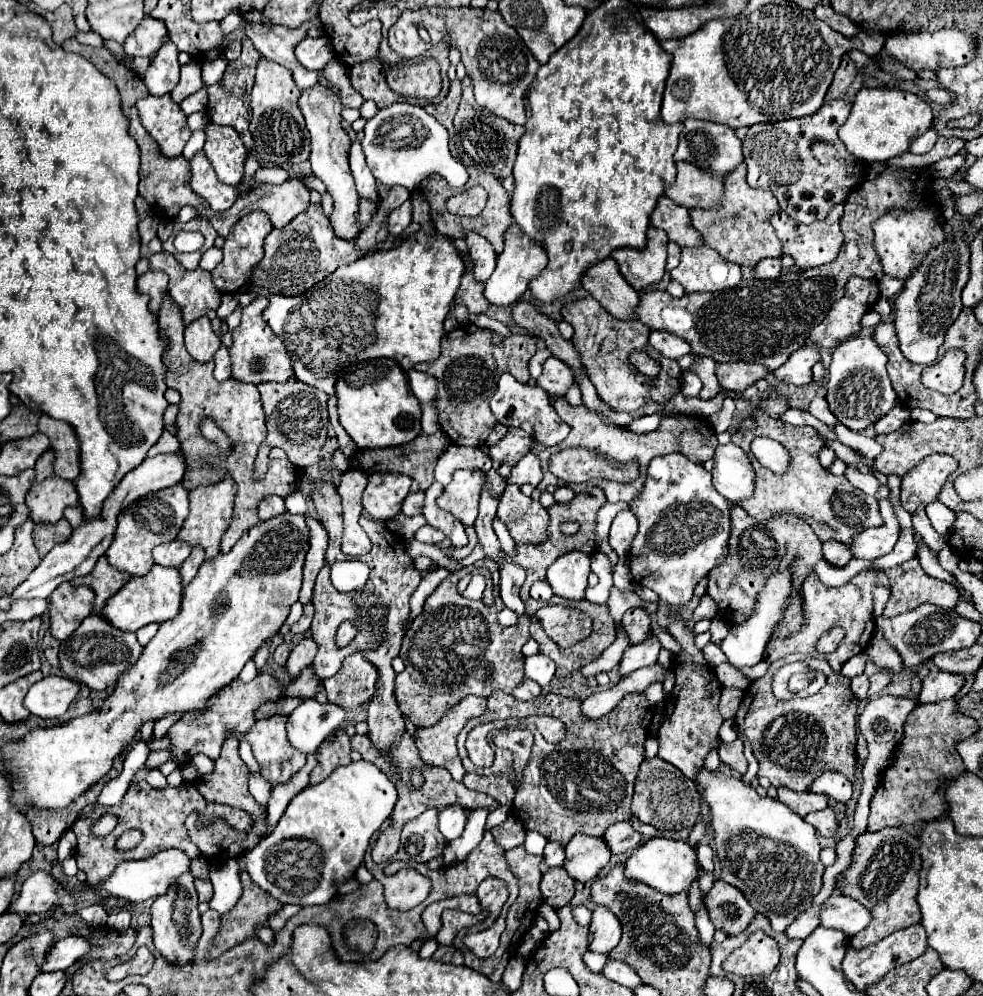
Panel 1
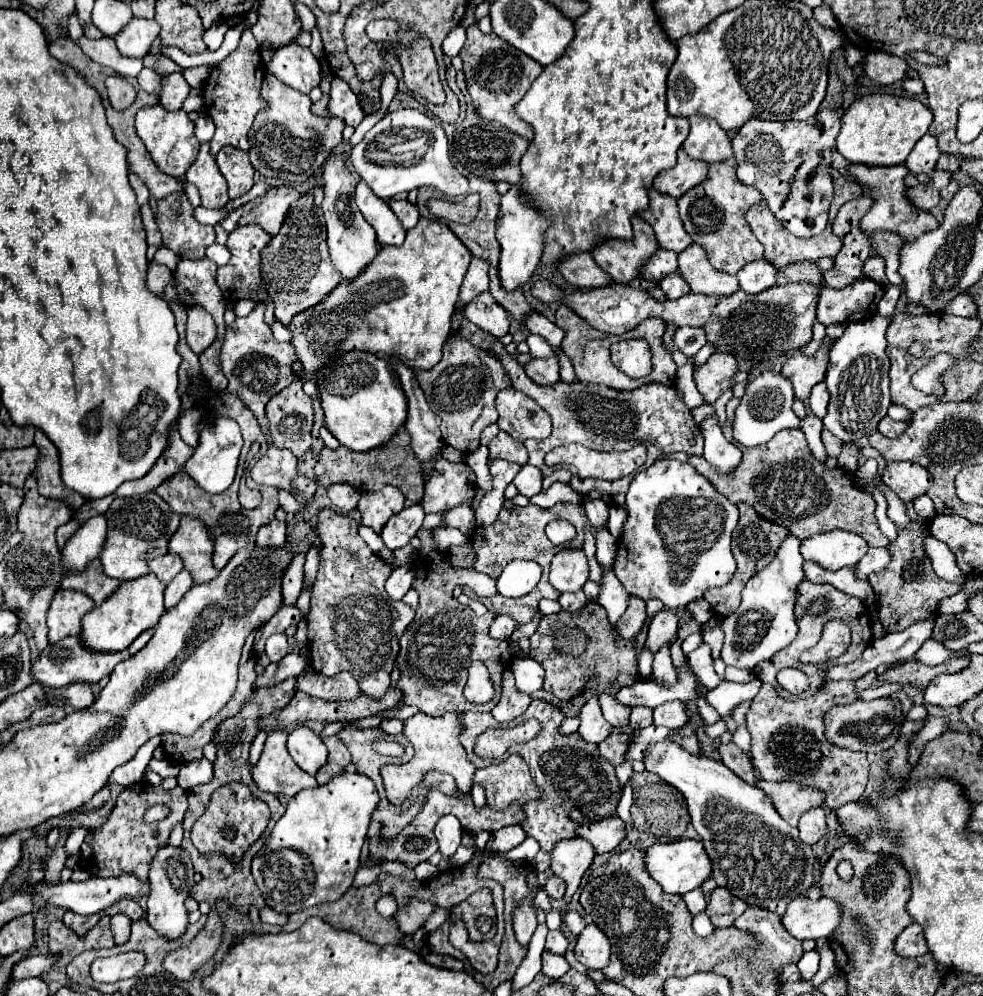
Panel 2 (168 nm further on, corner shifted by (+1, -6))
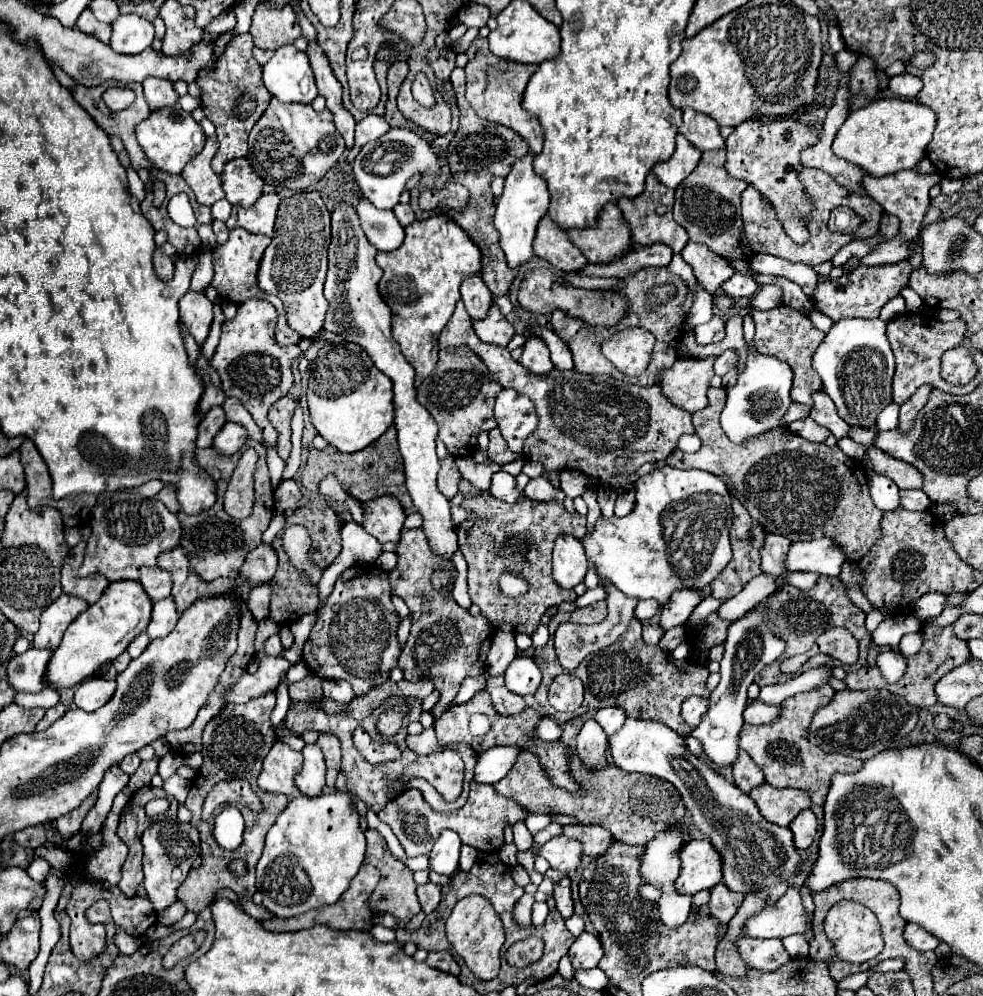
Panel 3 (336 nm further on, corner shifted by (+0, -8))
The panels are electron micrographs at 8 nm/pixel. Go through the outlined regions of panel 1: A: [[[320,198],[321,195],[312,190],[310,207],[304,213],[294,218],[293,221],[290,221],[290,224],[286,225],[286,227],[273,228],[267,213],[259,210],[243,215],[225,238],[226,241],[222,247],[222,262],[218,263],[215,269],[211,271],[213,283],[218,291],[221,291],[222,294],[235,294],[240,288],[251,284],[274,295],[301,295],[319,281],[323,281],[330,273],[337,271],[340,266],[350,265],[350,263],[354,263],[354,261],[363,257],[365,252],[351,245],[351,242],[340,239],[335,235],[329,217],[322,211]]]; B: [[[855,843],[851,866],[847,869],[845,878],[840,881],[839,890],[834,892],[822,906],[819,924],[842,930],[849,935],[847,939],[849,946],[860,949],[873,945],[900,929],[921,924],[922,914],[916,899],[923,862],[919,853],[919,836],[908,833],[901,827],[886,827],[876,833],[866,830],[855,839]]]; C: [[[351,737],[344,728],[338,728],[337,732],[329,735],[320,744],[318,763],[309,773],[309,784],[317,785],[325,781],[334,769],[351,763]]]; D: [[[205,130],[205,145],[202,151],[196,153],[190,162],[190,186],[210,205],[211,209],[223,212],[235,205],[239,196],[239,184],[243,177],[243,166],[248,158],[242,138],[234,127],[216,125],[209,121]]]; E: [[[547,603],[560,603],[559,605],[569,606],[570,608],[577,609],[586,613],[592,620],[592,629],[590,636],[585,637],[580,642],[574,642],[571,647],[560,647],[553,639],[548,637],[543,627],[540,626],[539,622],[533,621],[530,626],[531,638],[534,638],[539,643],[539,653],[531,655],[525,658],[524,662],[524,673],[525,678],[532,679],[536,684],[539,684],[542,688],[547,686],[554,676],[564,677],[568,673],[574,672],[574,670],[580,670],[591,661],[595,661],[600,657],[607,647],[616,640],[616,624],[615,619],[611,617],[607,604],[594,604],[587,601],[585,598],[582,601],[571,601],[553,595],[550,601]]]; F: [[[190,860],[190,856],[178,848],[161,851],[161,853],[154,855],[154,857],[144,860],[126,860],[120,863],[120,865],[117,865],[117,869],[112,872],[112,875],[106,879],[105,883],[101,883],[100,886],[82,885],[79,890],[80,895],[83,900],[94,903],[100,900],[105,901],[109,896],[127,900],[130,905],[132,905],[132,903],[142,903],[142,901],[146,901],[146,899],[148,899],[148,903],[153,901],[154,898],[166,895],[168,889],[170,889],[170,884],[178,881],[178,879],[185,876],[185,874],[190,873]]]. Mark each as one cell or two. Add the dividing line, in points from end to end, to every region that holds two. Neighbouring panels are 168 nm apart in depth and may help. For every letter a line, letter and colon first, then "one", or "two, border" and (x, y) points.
A: two, border (272, 227), (263, 241), (263, 257), (250, 271), (249, 283)
B: two, border (837, 891), (857, 900), (872, 915), (872, 920), (864, 928), (849, 937)
C: one
D: two, border (203, 150), (216, 176), (227, 184), (238, 186)
E: two, border (539, 653), (545, 654), (555, 664), (555, 675)
F: one

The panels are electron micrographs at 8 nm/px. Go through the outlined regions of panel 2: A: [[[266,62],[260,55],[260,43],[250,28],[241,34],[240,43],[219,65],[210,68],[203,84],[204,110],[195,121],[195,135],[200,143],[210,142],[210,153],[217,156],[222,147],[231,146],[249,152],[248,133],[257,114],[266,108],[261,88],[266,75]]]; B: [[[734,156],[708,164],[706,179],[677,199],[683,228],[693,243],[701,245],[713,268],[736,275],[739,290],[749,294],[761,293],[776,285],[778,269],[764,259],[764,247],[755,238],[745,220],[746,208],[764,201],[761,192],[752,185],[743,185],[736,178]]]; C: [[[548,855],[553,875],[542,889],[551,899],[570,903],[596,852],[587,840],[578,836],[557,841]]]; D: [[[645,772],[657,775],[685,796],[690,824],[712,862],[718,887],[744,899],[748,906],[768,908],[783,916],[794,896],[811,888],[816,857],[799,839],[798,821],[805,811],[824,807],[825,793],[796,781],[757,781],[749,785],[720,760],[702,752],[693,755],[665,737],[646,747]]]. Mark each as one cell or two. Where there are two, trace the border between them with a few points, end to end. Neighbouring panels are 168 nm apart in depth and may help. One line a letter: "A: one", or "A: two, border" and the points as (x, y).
A: two, border (204, 109), (215, 128), (210, 141)
B: two, border (763, 259), (760, 258), (748, 262), (736, 274)
C: two, border (553, 874), (557, 874), (565, 883), (562, 898)
D: two, border (753, 785), (758, 786), (771, 801), (776, 811), (787, 822), (797, 828)

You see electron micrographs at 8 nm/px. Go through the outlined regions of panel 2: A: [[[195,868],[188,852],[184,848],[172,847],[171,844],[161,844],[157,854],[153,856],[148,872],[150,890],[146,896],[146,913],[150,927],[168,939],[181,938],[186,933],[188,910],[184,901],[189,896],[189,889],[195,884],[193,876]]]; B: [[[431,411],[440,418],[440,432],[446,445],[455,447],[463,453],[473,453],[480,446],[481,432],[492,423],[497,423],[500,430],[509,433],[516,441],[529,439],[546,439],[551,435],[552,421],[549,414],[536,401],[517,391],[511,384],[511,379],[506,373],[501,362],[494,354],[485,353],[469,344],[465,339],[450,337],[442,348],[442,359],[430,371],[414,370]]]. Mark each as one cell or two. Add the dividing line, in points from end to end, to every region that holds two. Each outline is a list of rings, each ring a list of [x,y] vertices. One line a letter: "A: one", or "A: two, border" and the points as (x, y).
A: one
B: two, border (511, 386), (504, 388), (494, 399), (493, 406), (497, 415), (496, 422)

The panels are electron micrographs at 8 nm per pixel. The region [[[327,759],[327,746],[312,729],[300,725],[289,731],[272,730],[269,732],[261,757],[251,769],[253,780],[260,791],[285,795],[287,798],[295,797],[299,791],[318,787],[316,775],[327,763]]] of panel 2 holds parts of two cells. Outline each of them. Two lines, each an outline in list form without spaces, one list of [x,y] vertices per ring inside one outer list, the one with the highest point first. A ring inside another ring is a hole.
[[[305,726],[288,731],[287,750],[297,766],[308,775],[316,776],[327,763],[327,746],[317,733]]]
[[[287,729],[269,732],[262,755],[251,770],[260,791],[291,798],[318,784],[316,776],[306,774],[293,761],[287,750],[287,740]]]

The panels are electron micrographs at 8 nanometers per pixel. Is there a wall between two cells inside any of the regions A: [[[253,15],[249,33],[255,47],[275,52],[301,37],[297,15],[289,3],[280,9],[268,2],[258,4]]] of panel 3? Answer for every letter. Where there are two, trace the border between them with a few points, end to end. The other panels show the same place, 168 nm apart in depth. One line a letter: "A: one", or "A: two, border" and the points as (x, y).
A: one

